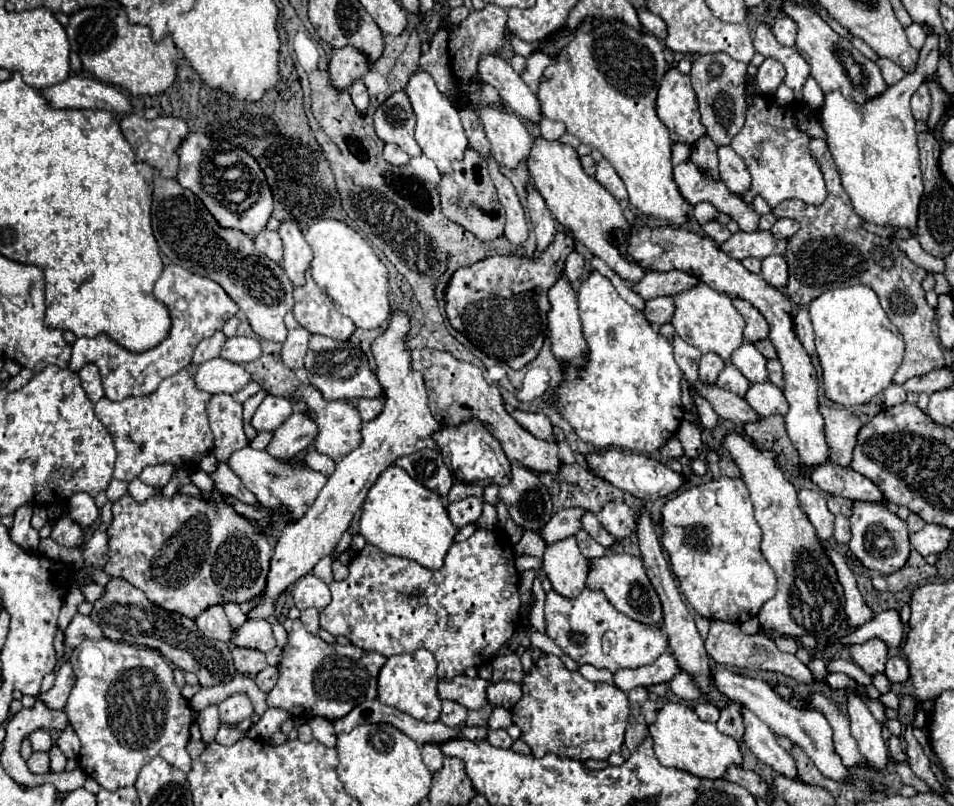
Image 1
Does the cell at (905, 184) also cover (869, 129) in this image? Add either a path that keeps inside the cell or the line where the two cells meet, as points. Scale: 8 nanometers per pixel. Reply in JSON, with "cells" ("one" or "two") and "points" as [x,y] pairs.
{"cells":"one","points":[[884,157]]}

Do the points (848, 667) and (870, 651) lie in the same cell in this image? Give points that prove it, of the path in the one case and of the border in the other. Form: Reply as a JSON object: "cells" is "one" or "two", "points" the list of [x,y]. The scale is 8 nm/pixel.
{"cells":"two","points":[[848,656],[851,660],[855,662],[855,664],[857,664],[857,666],[860,666],[869,676],[872,677]]}

